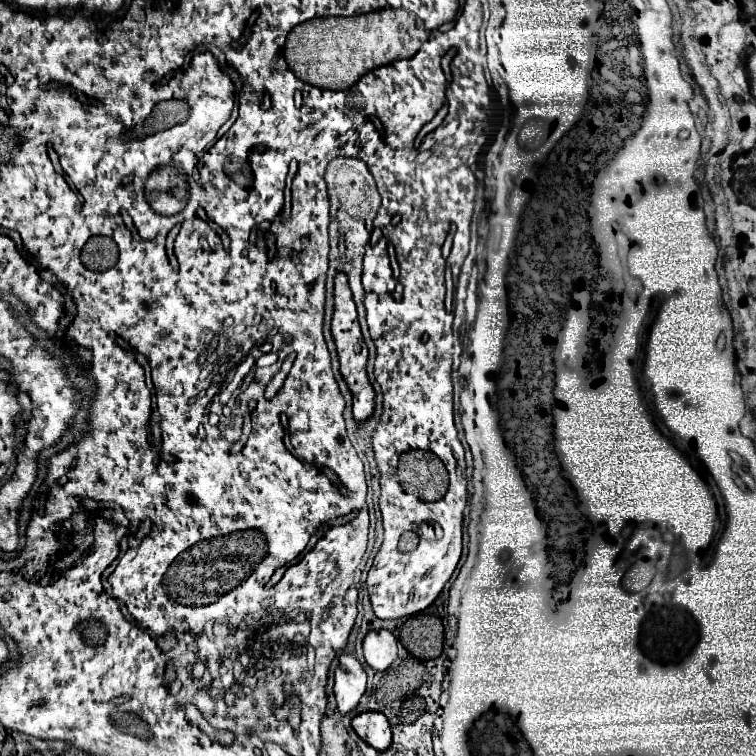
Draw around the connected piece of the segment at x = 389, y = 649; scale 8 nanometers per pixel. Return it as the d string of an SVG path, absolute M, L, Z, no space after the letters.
M386 629L368 631L364 641L364 659L374 671L386 671L396 659L396 637Z

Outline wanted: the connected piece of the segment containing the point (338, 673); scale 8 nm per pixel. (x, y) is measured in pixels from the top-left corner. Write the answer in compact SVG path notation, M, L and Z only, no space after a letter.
M342 653L334 671L334 697L340 713L352 711L366 691L366 671L354 655Z

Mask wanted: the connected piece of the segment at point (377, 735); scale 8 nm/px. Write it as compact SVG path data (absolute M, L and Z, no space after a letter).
M378 711L358 713L352 719L352 729L358 733L360 739L364 739L368 745L372 745L378 751L388 749L392 743L392 731L388 719Z

